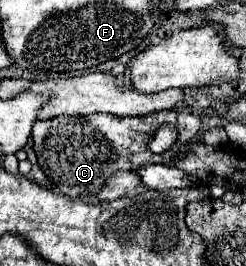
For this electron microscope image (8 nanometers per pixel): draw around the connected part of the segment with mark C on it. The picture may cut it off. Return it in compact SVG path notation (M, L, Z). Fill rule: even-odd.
M167 110L167 112L153 112L147 116L135 118L121 118L115 114L91 114L91 116L57 116L45 122L33 124L33 142L35 154L39 158L41 170L53 182L59 194L69 198L81 198L85 202L95 202L93 198L105 186L107 178L113 176L117 170L131 170L135 172L139 166L145 164L169 164L179 154L179 150L189 144L195 134L199 132L201 116L195 112L183 110ZM161 124L171 124L177 128L177 142L163 154L155 154L149 150L149 140L153 132Z

